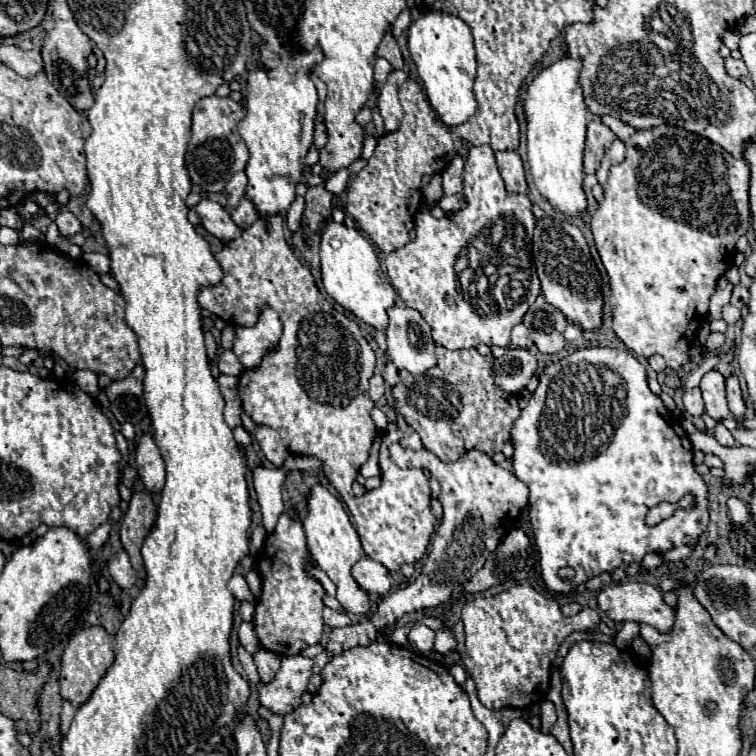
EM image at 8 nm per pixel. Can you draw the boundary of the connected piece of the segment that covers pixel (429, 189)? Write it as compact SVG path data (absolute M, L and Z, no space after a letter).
M436 174L430 184L424 188L424 198L428 202L428 208L434 208L436 202L440 202L444 198L444 190L442 190L442 176Z

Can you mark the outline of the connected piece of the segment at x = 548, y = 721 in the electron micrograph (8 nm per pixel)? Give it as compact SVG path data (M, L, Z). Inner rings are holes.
M544 702L544 704L542 704L540 720L542 720L540 730L542 730L544 734L550 734L550 732L552 732L552 726L554 726L554 722L556 722L556 710L554 710L554 704L552 704L552 702Z

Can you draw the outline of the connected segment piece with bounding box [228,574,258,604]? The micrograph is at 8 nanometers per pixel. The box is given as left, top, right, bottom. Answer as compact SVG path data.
M234 574L234 576L232 576L232 580L228 582L228 590L230 590L230 592L236 596L236 600L240 600L240 602L252 602L252 604L258 602L258 598L250 592L248 582L244 580L242 574Z

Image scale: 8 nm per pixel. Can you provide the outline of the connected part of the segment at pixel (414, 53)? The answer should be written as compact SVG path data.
M422 12L408 28L410 56L422 78L428 102L448 126L464 124L476 110L472 84L476 78L476 52L470 26L446 12Z

